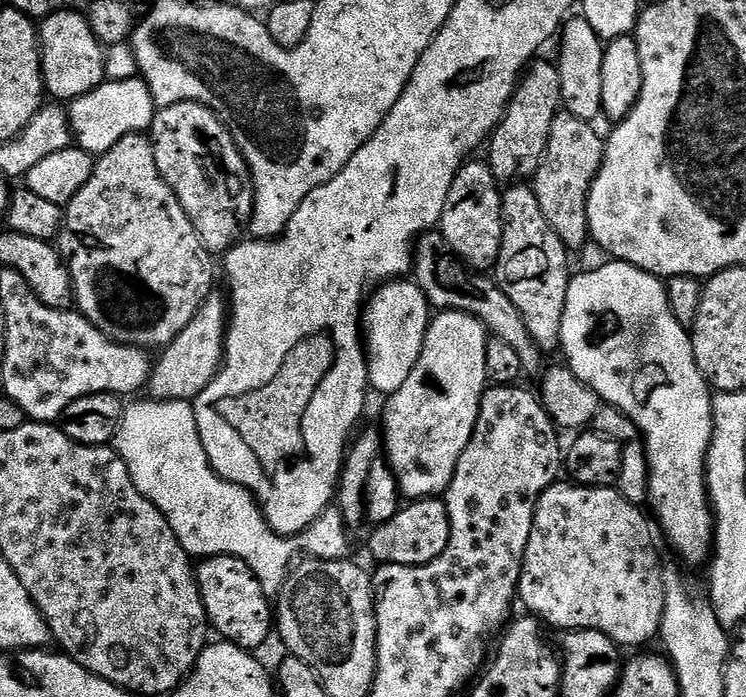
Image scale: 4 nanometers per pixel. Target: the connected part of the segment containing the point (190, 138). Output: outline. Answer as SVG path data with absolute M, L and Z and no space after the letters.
M178 102L157 111L150 139L154 162L158 162L162 178L182 202L182 210L186 210L186 218L190 218L204 249L223 254L241 243L252 221L256 191L252 189L248 163L242 158L232 131L219 116L201 104Z

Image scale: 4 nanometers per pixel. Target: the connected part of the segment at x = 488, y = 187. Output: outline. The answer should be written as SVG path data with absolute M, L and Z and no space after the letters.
M465 162L460 167L450 186L450 194L446 194L446 206L442 210L438 231L444 235L446 242L450 242L450 246L469 269L488 270L495 265L500 256L504 241L502 188L487 162L472 163Z

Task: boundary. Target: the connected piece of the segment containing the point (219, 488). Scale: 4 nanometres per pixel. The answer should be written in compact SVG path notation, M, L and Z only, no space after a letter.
M143 399L125 407L124 417L116 431L114 447L122 462L126 462L126 470L130 470L134 486L138 486L138 494L145 496L150 502L154 502L154 506L158 506L158 510L162 510L170 530L174 530L178 542L182 542L189 556L233 556L244 560L246 566L254 570L254 578L262 582L262 590L266 590L268 597L275 598L279 596L280 588L297 558L307 554L317 560L343 560L349 555L348 551L352 548L348 541L350 528L335 507L327 508L306 531L296 536L279 536L266 522L252 494L234 482L224 480L210 466L208 455L202 446L202 438L198 434L195 407L187 400Z

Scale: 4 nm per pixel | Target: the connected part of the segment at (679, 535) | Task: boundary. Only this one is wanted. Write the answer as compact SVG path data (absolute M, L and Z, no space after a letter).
M620 260L607 263L569 279L559 351L564 352L566 366L586 387L634 422L650 466L648 504L656 511L665 538L686 563L705 563L714 551L714 517L704 472L714 430L714 392L698 370L689 329L683 328L670 311L665 281Z

